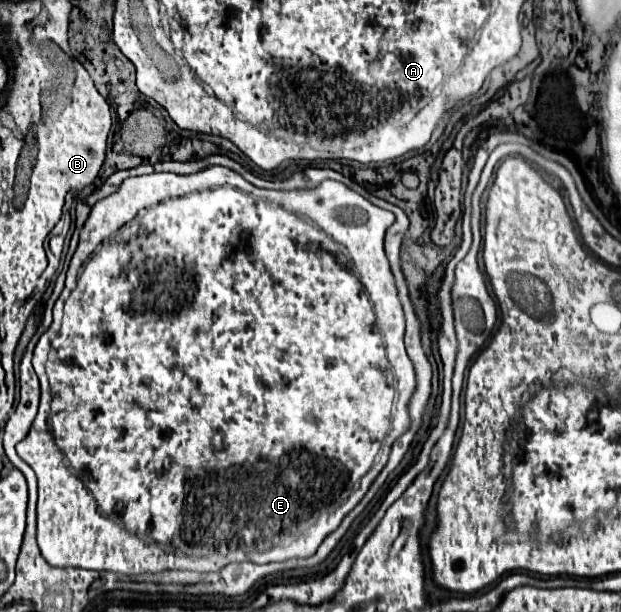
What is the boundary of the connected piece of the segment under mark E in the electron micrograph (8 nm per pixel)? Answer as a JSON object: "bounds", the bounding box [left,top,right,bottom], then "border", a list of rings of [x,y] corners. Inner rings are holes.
{"bounds":[17,167,415,575],"border":[[[209,167],[209,169],[203,169],[203,171],[199,171],[199,173],[197,173],[197,175],[187,175],[187,177],[181,177],[181,175],[175,175],[175,173],[151,173],[151,175],[143,175],[143,177],[131,177],[131,179],[127,179],[127,181],[123,181],[123,185],[121,185],[121,187],[119,187],[119,191],[117,191],[117,193],[113,193],[113,195],[109,195],[109,197],[107,197],[107,199],[101,199],[101,201],[97,201],[97,203],[95,203],[95,205],[93,205],[93,209],[91,209],[91,213],[89,213],[89,219],[87,219],[87,223],[85,223],[85,227],[83,227],[83,231],[81,231],[81,237],[79,237],[79,247],[77,247],[77,251],[75,251],[75,255],[73,255],[73,259],[71,259],[71,263],[69,263],[69,269],[67,269],[67,281],[65,281],[65,286],[64,286],[64,289],[63,289],[63,291],[62,291],[62,293],[61,293],[61,294],[60,294],[60,296],[59,296],[59,298],[58,298],[58,300],[57,300],[57,301],[56,301],[56,302],[55,302],[55,305],[54,305],[54,307],[53,307],[53,321],[52,321],[52,324],[51,324],[51,326],[50,326],[50,327],[49,327],[49,329],[48,329],[48,330],[47,330],[47,331],[46,331],[46,332],[45,332],[45,333],[44,333],[44,334],[43,334],[43,335],[42,335],[42,336],[41,336],[41,337],[40,337],[40,339],[39,339],[39,341],[38,341],[38,343],[37,343],[37,345],[36,345],[36,346],[35,346],[35,349],[34,349],[34,353],[33,353],[33,358],[32,358],[32,365],[33,365],[33,368],[34,368],[34,370],[35,370],[35,372],[36,372],[36,374],[37,374],[37,376],[38,376],[38,378],[39,378],[39,382],[40,382],[40,392],[41,392],[41,395],[40,395],[40,403],[39,403],[39,408],[38,408],[38,413],[37,413],[37,417],[35,417],[35,419],[34,419],[34,421],[33,421],[33,425],[31,425],[31,429],[29,429],[29,433],[27,433],[27,437],[25,437],[25,439],[23,439],[23,441],[19,441],[19,443],[17,443],[17,453],[19,453],[19,457],[21,457],[21,459],[23,459],[23,461],[25,461],[25,463],[27,463],[27,465],[29,465],[29,467],[31,467],[31,469],[33,469],[33,471],[35,471],[35,473],[37,473],[37,479],[39,479],[39,501],[37,501],[37,543],[39,543],[39,549],[41,549],[41,553],[43,553],[43,557],[45,557],[45,559],[47,559],[47,563],[51,563],[51,565],[55,565],[55,567],[81,567],[81,569],[95,569],[95,571],[117,571],[117,573],[125,573],[125,575],[139,575],[139,573],[145,573],[145,571],[151,571],[151,573],[159,573],[159,571],[165,571],[165,569],[189,569],[189,571],[201,571],[201,573],[203,573],[203,571],[219,571],[219,569],[221,569],[221,567],[223,567],[223,565],[227,565],[227,563],[231,563],[231,561],[253,561],[253,563],[271,563],[271,561],[285,561],[285,559],[291,559],[291,557],[307,557],[307,555],[313,555],[313,553],[315,553],[315,549],[318,549],[318,547],[319,547],[319,546],[320,546],[320,543],[322,543],[322,541],[323,541],[323,540],[324,540],[324,539],[325,539],[325,537],[327,537],[327,535],[329,535],[329,534],[330,534],[330,533],[332,533],[332,532],[333,532],[333,531],[335,531],[335,529],[337,529],[337,527],[338,527],[338,526],[339,526],[339,523],[341,523],[341,519],[343,519],[343,517],[345,517],[345,515],[347,515],[347,513],[349,513],[349,511],[351,511],[351,509],[353,509],[353,507],[355,507],[355,505],[357,505],[357,503],[359,503],[359,501],[361,501],[361,497],[363,497],[363,495],[365,495],[365,494],[366,494],[366,493],[367,493],[367,489],[369,489],[369,485],[371,485],[371,483],[373,483],[373,479],[375,479],[375,477],[377,477],[377,475],[379,475],[379,471],[381,471],[381,469],[383,469],[383,467],[385,467],[385,463],[387,463],[387,457],[389,457],[389,451],[391,451],[391,445],[393,445],[393,441],[395,441],[395,439],[397,439],[397,437],[399,437],[399,435],[401,435],[401,433],[403,433],[403,431],[405,431],[405,429],[407,429],[407,425],[409,425],[409,413],[407,413],[407,401],[409,401],[409,399],[411,399],[411,393],[413,393],[413,389],[415,389],[415,369],[413,369],[413,365],[411,365],[411,359],[409,359],[409,357],[407,357],[407,353],[405,353],[405,345],[403,345],[403,333],[405,333],[405,321],[403,321],[403,309],[401,309],[401,305],[399,305],[399,299],[397,299],[397,289],[395,289],[395,281],[393,281],[393,277],[391,277],[391,269],[389,269],[389,261],[387,261],[387,257],[385,257],[385,251],[383,251],[383,237],[385,237],[385,231],[387,231],[387,227],[389,227],[389,225],[391,225],[391,223],[393,223],[393,215],[391,215],[391,213],[389,213],[389,211],[385,211],[385,209],[379,209],[379,207],[375,207],[375,205],[373,205],[373,203],[369,203],[369,201],[367,201],[367,199],[365,199],[365,197],[361,197],[361,195],[359,195],[359,193],[355,193],[355,191],[351,191],[351,189],[347,189],[347,187],[345,187],[345,185],[343,185],[343,183],[337,183],[337,181],[323,181],[323,183],[321,183],[321,185],[319,185],[319,187],[317,187],[317,189],[303,189],[303,191],[269,191],[269,189],[259,189],[259,187],[255,187],[255,185],[253,185],[253,184],[251,184],[251,183],[249,183],[249,181],[247,181],[247,179],[243,179],[243,177],[241,177],[241,175],[239,175],[239,173],[235,173],[235,171],[231,171],[231,169],[225,169],[225,167]],[[91,253],[93,253],[93,257],[91,257],[91,259],[89,259],[89,263],[87,263],[87,265],[85,265],[85,269],[83,269],[83,273],[81,273],[81,277],[79,277],[79,279],[77,279],[77,273],[79,273],[79,269],[81,269],[81,265],[83,265],[83,263],[85,263],[85,259],[87,259],[87,257],[89,257],[89,255],[91,255]],[[49,405],[51,405],[51,429],[53,429],[53,435],[55,435],[55,439],[53,439],[53,435],[51,435],[51,429],[49,429]],[[59,449],[61,449],[61,451],[63,451],[63,453],[65,453],[65,457],[67,457],[67,461],[69,461],[69,465],[71,465],[71,471],[73,471],[73,473],[75,473],[75,475],[73,475],[73,473],[71,473],[71,471],[69,471],[69,469],[67,469],[67,465],[65,465],[65,457],[63,457],[63,453],[61,453],[61,451],[59,451]]]}

